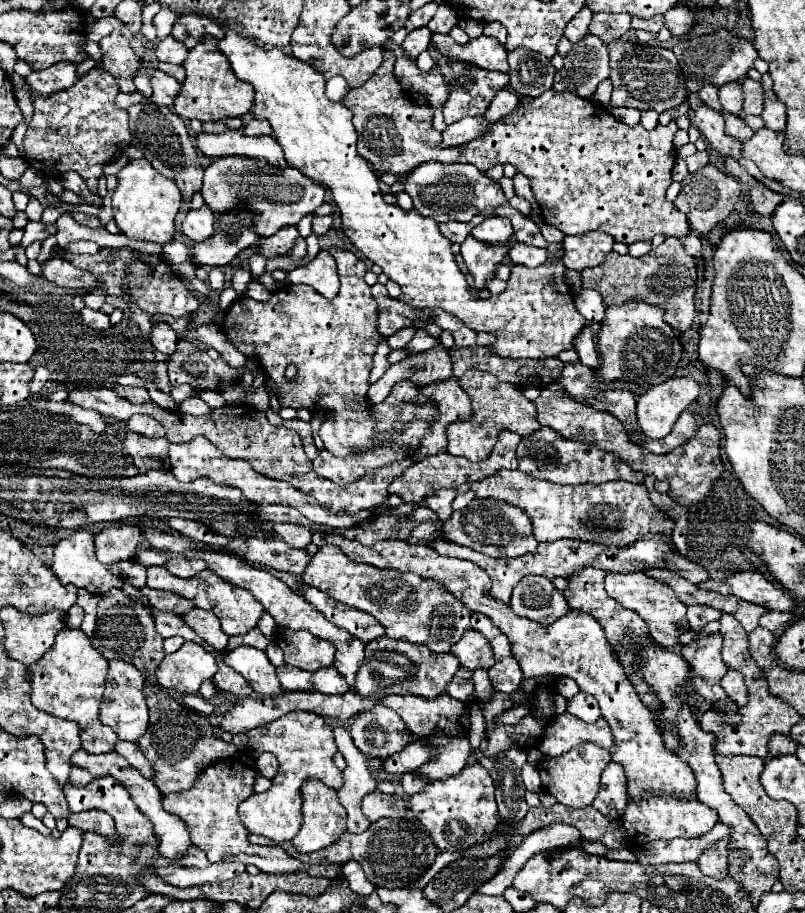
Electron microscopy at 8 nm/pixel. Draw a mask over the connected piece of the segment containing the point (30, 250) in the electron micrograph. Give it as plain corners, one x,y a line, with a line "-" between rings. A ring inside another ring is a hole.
34,241
34,243
30,243
30,245
26,247
26,256
28,258
27,269
33,275
42,275
42,269
38,268
37,262
40,247
42,247
42,243
40,243
40,241

